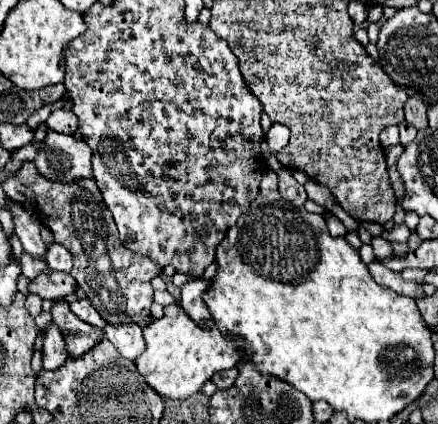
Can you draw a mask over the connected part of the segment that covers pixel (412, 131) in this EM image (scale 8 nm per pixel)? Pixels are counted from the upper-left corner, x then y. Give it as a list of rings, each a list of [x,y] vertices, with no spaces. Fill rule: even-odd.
[[[402,122],[398,128],[400,128],[400,144],[408,146],[408,142],[412,142],[416,138],[418,130],[414,126],[408,126],[408,122]]]

